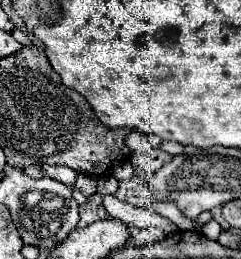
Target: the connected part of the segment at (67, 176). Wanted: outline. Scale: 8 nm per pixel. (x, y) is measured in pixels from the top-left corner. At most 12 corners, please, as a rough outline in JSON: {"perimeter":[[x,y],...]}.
{"perimeter":[[65,165],[27,167],[33,179],[53,177],[73,187],[77,173]]}

